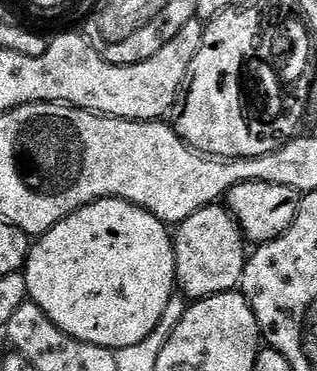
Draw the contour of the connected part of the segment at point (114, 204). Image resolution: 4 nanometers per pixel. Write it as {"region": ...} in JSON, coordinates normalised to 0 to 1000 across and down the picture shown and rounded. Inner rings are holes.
{"region":[[[303,539],[114,639],[73,725],[91,809],[249,922],[372,941],[451,922],[552,792],[552,674],[517,593],[397,539]]]}

